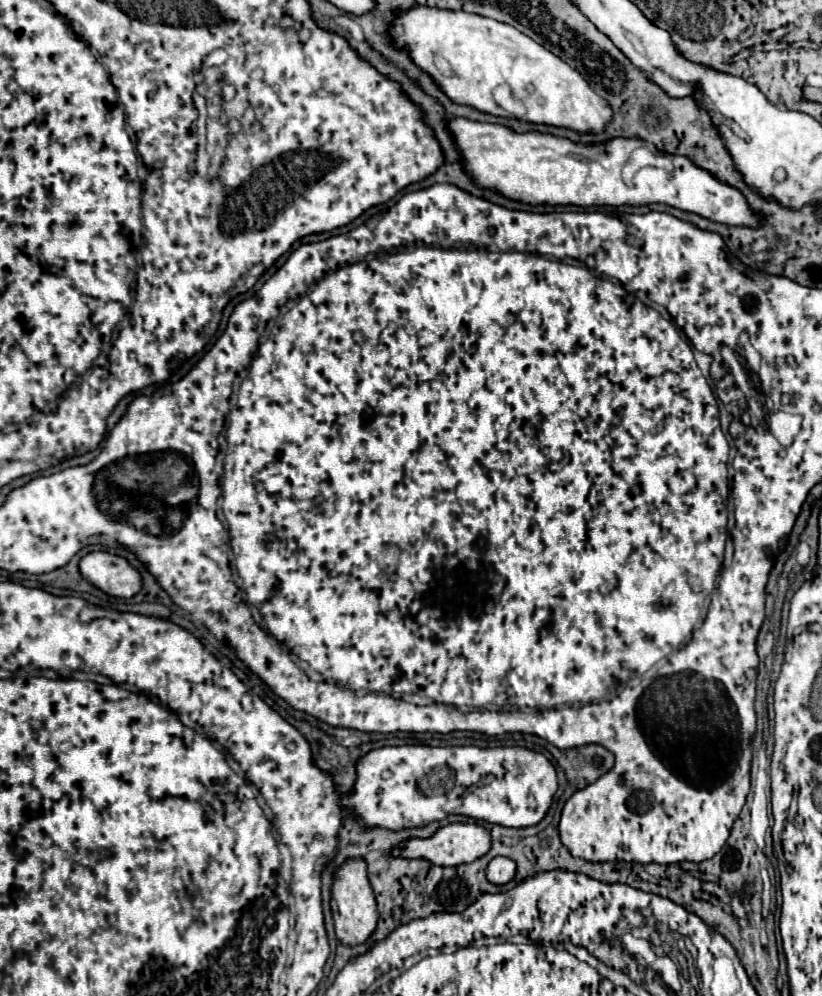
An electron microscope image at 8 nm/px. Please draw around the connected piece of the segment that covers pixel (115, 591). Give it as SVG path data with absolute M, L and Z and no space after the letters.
M88 552L80 560L80 574L110 596L132 598L142 588L140 572L122 556Z

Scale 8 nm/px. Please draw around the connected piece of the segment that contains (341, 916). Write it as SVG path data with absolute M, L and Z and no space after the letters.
M348 860L338 872L332 886L332 912L336 922L336 936L344 946L358 946L364 944L376 930L378 924L378 910L372 888L366 878L366 864L364 860Z

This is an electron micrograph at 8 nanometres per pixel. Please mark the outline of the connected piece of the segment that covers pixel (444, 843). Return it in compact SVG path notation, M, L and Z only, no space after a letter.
M448 824L440 828L432 838L426 840L408 840L402 848L394 850L394 856L412 856L412 858L426 858L438 866L460 866L472 864L480 856L488 854L492 846L492 838L486 828L480 824Z

